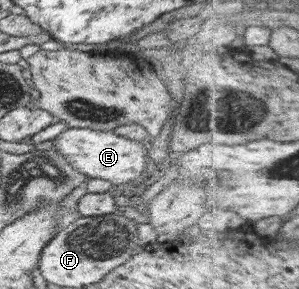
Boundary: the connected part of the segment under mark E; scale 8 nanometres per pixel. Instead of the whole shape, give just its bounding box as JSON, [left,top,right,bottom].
[53,128,151,184]

